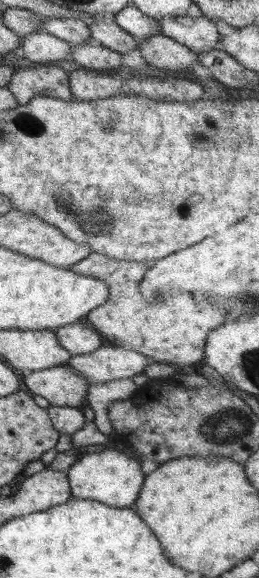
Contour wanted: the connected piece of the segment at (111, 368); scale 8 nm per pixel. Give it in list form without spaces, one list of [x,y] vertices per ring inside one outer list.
[[[104,344],[86,355],[73,355],[67,366],[85,377],[89,384],[132,378],[144,372],[151,359],[139,352],[130,351],[111,344]]]

